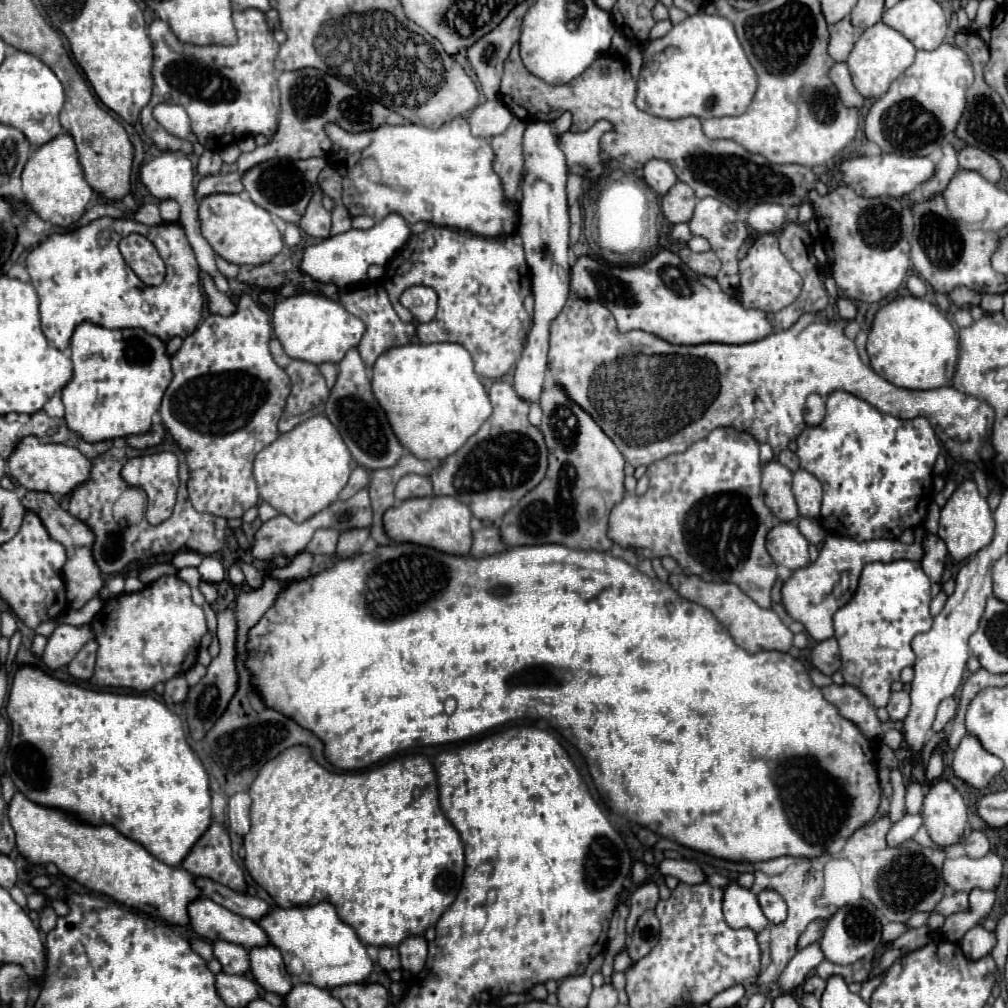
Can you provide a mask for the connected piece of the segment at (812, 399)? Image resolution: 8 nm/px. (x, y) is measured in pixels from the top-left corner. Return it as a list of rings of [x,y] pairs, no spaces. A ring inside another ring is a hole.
[[[811,394],[805,402],[805,422],[807,426],[819,426],[825,418],[825,398],[819,394]]]

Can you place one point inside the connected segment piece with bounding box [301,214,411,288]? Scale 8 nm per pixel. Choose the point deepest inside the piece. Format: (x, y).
(343, 259)

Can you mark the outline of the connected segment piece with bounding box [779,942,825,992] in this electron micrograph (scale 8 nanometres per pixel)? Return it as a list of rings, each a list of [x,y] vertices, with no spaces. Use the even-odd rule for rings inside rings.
[[[813,942],[811,946],[799,950],[791,962],[787,964],[787,968],[783,970],[783,974],[779,976],[779,986],[785,990],[785,992],[791,992],[795,990],[797,986],[801,986],[805,982],[805,978],[821,964],[823,960],[823,952],[821,952],[821,946],[819,942]]]

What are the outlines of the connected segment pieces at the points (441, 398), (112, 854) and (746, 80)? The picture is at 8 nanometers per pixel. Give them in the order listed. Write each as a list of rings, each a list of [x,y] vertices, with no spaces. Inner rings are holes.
[[[455,342],[393,346],[375,360],[371,388],[399,442],[421,460],[443,460],[451,456],[491,416],[489,396],[473,370],[471,354],[467,354],[467,350]]]
[[[19,792],[9,802],[9,822],[17,836],[17,850],[27,862],[53,862],[65,876],[93,892],[107,894],[129,908],[163,918],[169,924],[185,926],[189,922],[187,904],[201,896],[193,882],[195,878],[183,868],[173,868],[153,858],[143,846],[119,834],[113,826],[93,826],[75,814],[63,814],[63,810],[35,806],[35,802],[23,798]]]
[[[699,12],[675,24],[667,36],[649,44],[649,48],[643,52],[643,60],[645,64],[637,82],[637,106],[651,116],[667,120],[687,116],[697,116],[701,120],[713,116],[739,116],[747,110],[757,90],[757,74],[735,36],[733,24],[717,14],[709,16]]]

